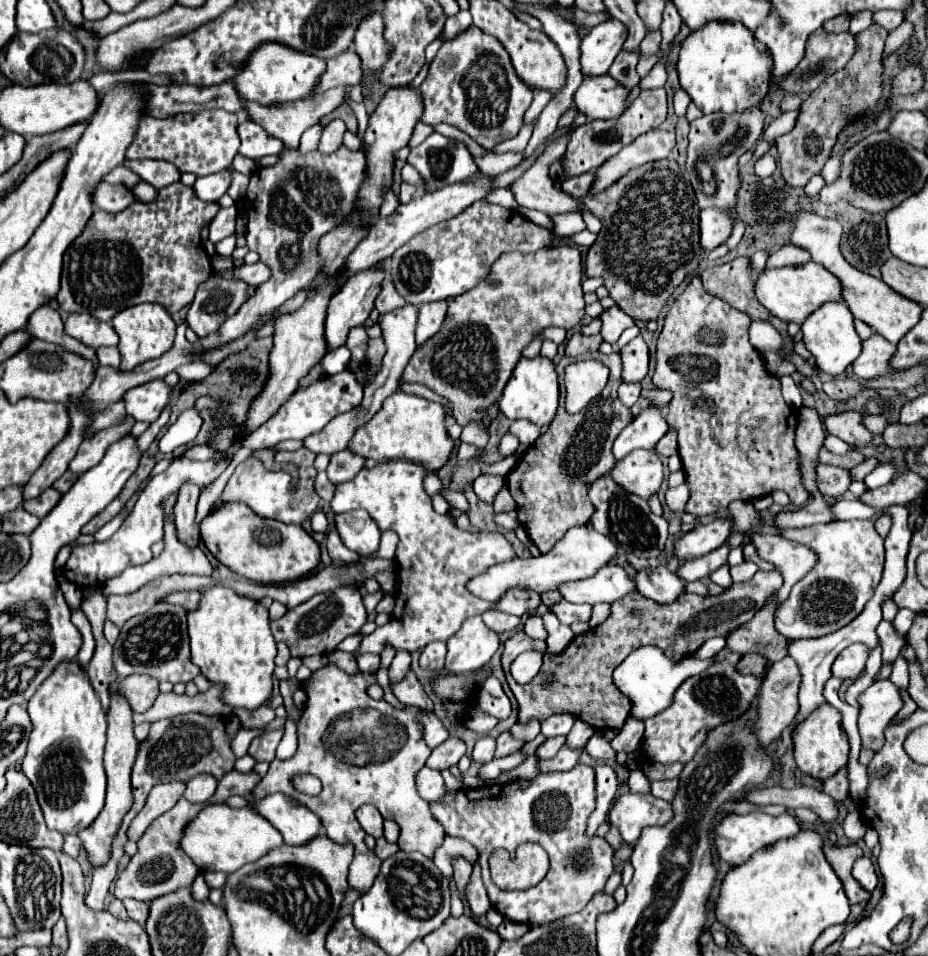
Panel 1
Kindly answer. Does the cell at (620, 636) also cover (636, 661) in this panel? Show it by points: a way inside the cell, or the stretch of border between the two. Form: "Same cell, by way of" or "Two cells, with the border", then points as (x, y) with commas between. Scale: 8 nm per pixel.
Two cells, with the border (631, 701), (626, 694), (623, 694), (617, 688), (612, 677), (619, 664), (631, 652), (643, 646), (656, 646), (665, 653), (665, 656), (676, 661)

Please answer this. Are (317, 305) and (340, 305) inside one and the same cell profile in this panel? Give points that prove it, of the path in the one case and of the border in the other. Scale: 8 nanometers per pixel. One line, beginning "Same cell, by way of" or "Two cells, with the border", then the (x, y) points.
Two cells, with the border (327, 350), (327, 339), (325, 338), (327, 308), (331, 298), (337, 292)

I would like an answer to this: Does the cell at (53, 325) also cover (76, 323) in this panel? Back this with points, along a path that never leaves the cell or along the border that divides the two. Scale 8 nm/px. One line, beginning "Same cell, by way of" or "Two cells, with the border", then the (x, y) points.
Two cells, with the border (64, 318), (64, 329), (69, 336), (72, 336), (73, 338), (75, 338), (75, 340), (78, 340), (81, 344), (84, 344), (89, 348), (96, 349)

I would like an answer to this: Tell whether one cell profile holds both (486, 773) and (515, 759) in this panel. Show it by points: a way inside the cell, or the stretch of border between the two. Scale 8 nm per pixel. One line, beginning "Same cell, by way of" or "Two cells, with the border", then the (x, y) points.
Same cell, by way of (494, 765)

